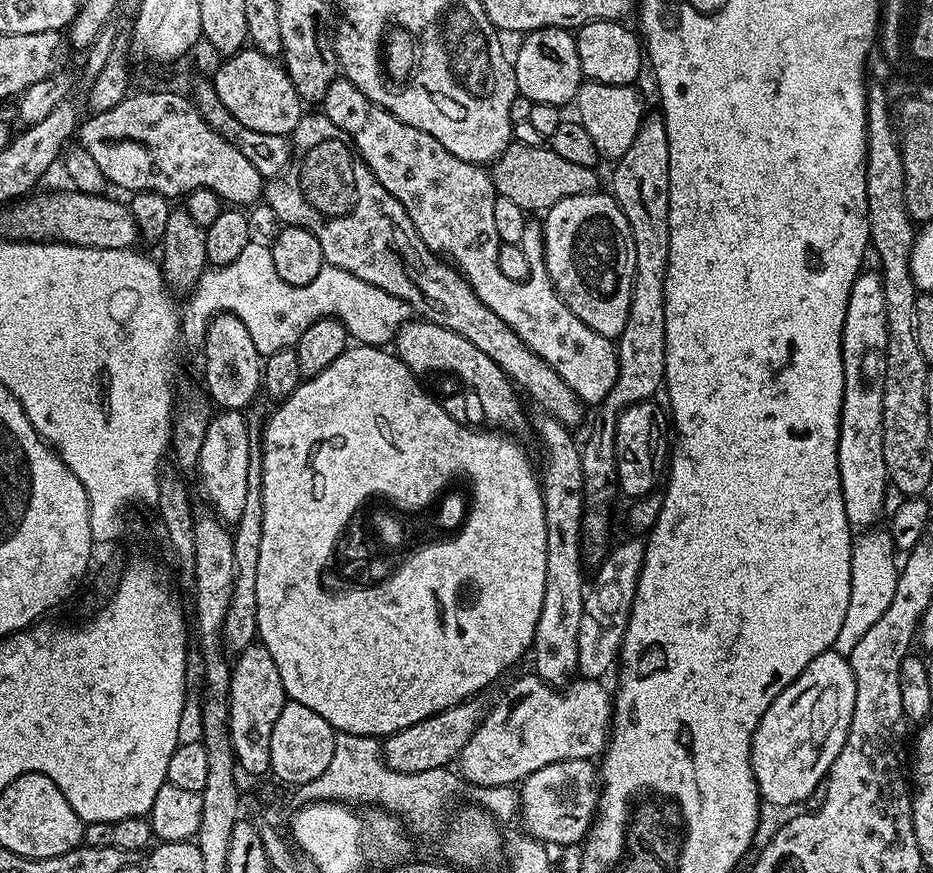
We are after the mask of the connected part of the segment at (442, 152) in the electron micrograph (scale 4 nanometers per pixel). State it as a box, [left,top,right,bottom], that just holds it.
[322,78,618,406]

